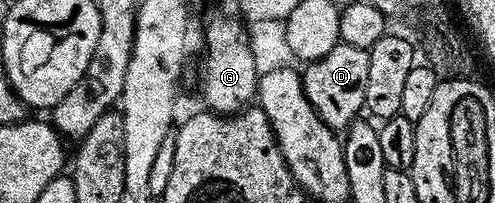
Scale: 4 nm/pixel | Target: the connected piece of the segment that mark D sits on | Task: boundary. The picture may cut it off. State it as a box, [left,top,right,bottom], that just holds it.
[301,42,371,130]

